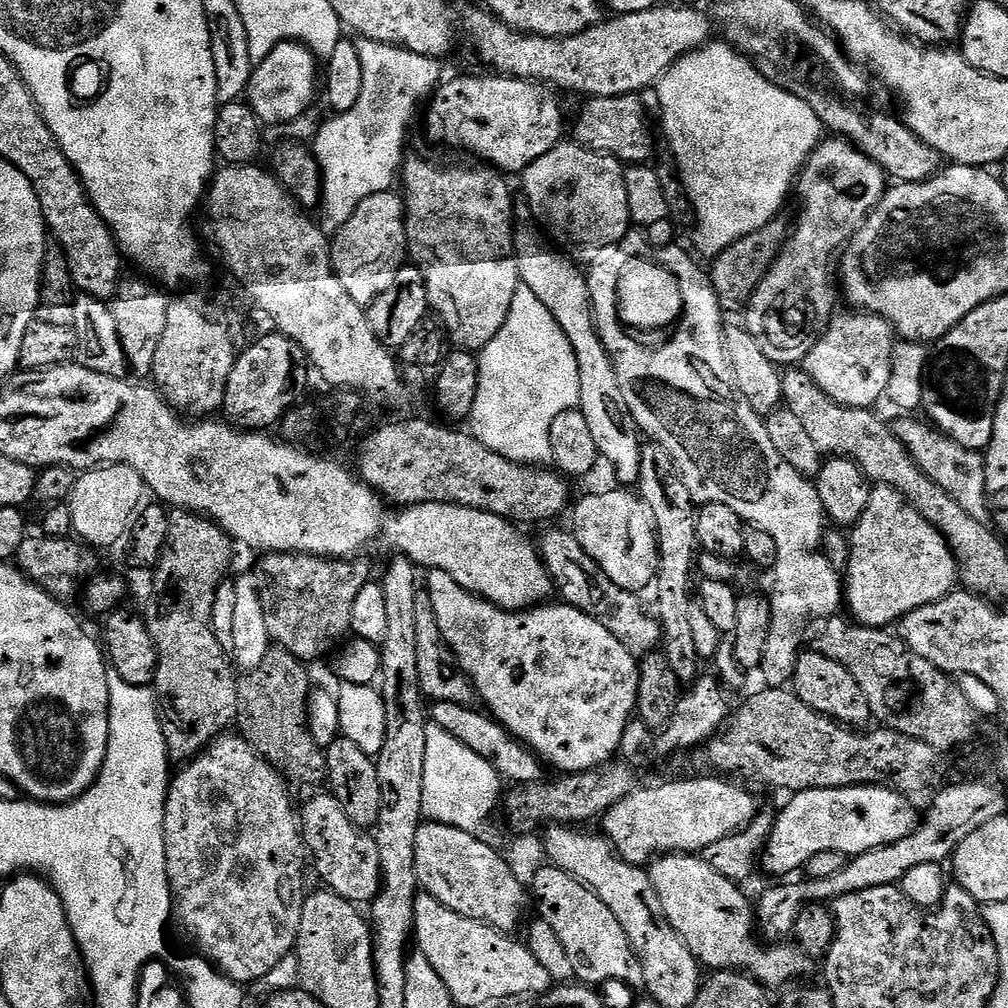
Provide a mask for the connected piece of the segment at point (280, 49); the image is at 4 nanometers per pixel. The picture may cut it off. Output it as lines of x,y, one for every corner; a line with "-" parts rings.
289,42
279,44
266,58
259,61
252,69
252,77
248,83
246,103
254,110
261,125
279,126
296,120
309,111
312,99
318,96
317,57
302,44

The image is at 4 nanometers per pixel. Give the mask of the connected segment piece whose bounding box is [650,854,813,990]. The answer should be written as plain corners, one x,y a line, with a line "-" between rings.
661,855
651,861
650,875
654,882
654,890
660,899
663,919
686,942
686,946
690,946
690,950
705,969
743,970
768,990
780,987
783,989
785,986
799,981
796,980
799,976
804,976
811,970
813,957
803,947
797,946
795,943
788,944
790,942
772,942
765,946
759,939
756,941
752,937
752,928
754,932
753,901
752,904
748,901
747,894
740,889
743,887
737,881
718,874
718,870
714,870
714,866
710,866
699,855

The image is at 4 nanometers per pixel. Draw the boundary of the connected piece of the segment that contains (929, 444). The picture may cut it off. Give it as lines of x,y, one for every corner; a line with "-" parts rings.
904,414
900,417
897,424
891,425
892,433
902,442
902,446
906,446
909,456
924,471
926,478
942,486
942,490
946,490
946,494
950,494
950,498
954,498
954,502
958,502
958,506
962,506
970,518
978,518
978,522
988,524
990,509
986,490
985,453
958,446
958,442
951,440
931,423
923,419
915,420
915,415

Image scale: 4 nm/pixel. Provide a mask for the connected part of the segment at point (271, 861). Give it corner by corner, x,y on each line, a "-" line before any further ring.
225,734
216,739
209,748
201,752
199,756
194,760
187,761
186,766
180,773
175,773
174,779
168,785
168,797
166,798
166,806
164,807
164,841
166,842
166,874
168,875
168,881
170,882
170,890
172,891
172,920
174,924
177,924
190,939
196,943
195,951
199,955
203,956
209,964
212,965
216,971
220,972
226,978
230,978
235,984
241,986
255,985
256,981
262,980
266,974
270,974
270,970
274,970
274,966
278,966
278,962
282,962
282,958
286,958
296,947
296,935
300,929
300,923
302,922
302,906
304,905
304,898
306,895
306,887
304,888
304,864
306,868
306,849
304,846
304,838
302,835
302,829
300,821
298,819
297,809
292,809
292,800
290,795
290,789
284,780
278,773
271,768
266,761
264,761
260,755
248,745
247,740
239,734

